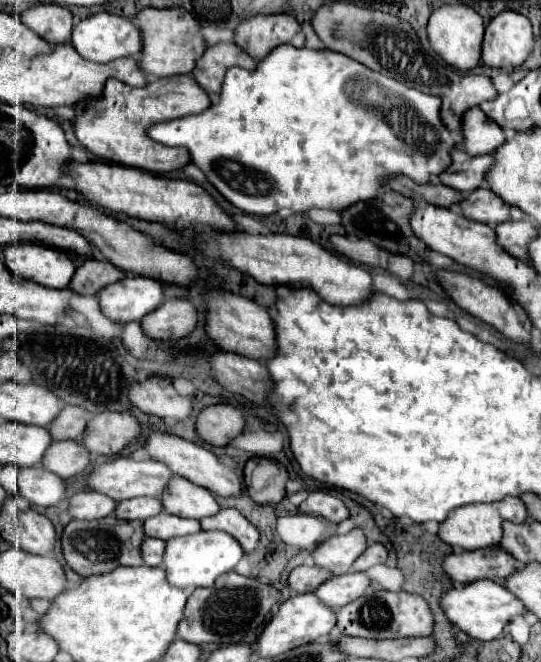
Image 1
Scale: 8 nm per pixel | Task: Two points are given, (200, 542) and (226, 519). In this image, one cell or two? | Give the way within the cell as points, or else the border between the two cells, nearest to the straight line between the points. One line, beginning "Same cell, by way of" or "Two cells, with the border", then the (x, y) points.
Two cells, with the border (202, 530), (225, 531), (225, 533), (237, 539), (246, 554)

